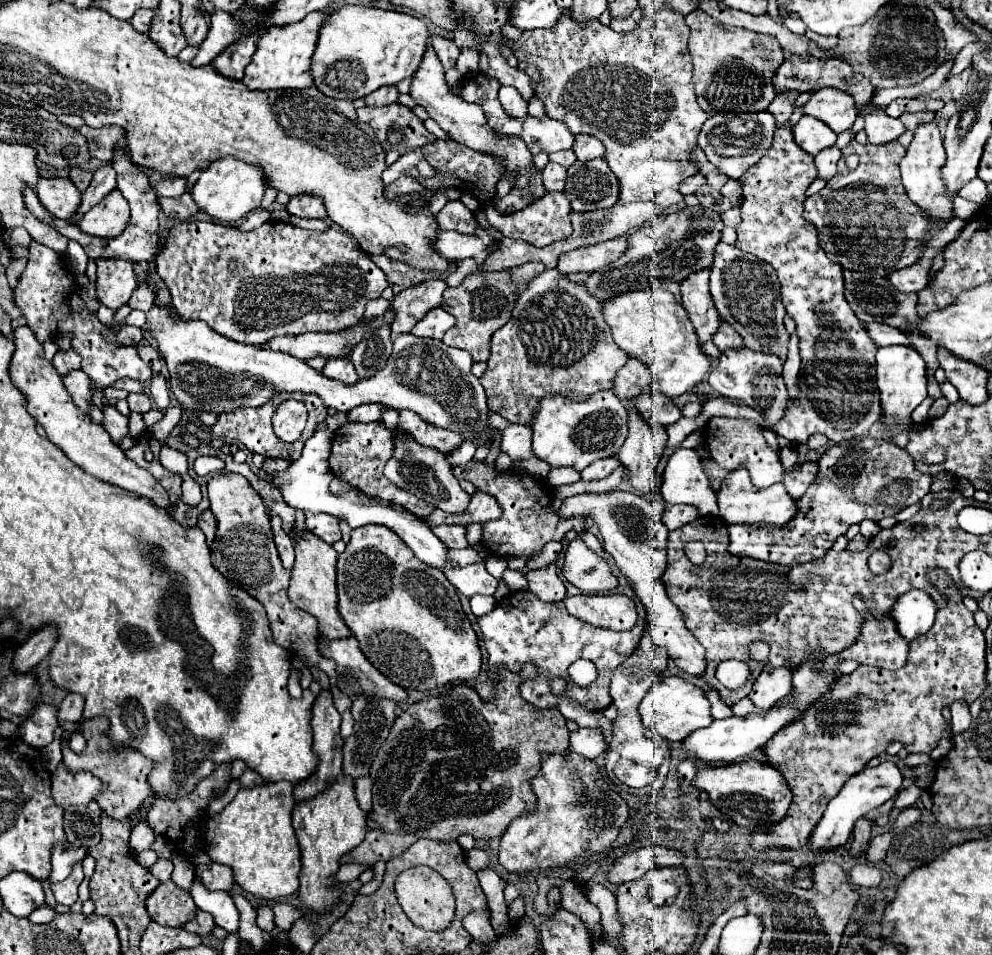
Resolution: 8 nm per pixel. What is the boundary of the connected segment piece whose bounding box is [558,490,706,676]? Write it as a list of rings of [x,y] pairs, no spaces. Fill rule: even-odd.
[[[612,490],[602,494],[588,492],[588,494],[570,496],[560,506],[558,516],[560,518],[584,516],[596,522],[604,542],[602,544],[604,550],[616,560],[616,566],[628,578],[630,586],[644,602],[648,614],[654,616],[654,630],[652,630],[654,642],[668,650],[668,656],[674,660],[674,664],[680,670],[692,676],[702,676],[706,672],[704,648],[696,642],[694,636],[690,636],[690,630],[684,626],[682,612],[672,604],[660,580],[660,576],[666,570],[666,538],[668,538],[668,532],[660,522],[662,512],[664,512],[664,504],[654,504],[648,498],[642,498],[632,492]]]

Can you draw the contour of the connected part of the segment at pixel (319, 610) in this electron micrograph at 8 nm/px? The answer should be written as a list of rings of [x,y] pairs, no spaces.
[[[296,530],[290,532],[292,536],[296,536],[298,540],[294,540],[294,548],[296,548],[296,562],[292,568],[292,578],[290,578],[290,590],[288,596],[290,600],[306,610],[308,614],[312,614],[318,620],[318,630],[322,636],[326,638],[348,638],[352,636],[352,632],[348,630],[348,626],[344,624],[344,620],[340,618],[338,610],[336,610],[336,600],[338,600],[338,588],[336,588],[336,550],[318,540],[314,534],[310,532],[302,532],[298,534]]]

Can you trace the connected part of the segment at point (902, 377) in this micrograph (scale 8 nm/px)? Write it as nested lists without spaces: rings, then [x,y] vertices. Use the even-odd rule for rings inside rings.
[[[884,346],[876,352],[876,384],[880,392],[882,402],[882,424],[886,424],[888,430],[902,426],[904,430],[910,430],[910,414],[914,408],[928,396],[926,390],[926,364],[922,356],[914,348],[906,346]]]

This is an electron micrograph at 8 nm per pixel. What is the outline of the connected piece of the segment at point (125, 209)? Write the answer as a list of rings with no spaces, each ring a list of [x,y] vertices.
[[[112,190],[100,204],[96,204],[90,212],[86,212],[80,220],[80,228],[84,234],[98,238],[116,238],[126,228],[130,218],[130,206],[120,190]]]

